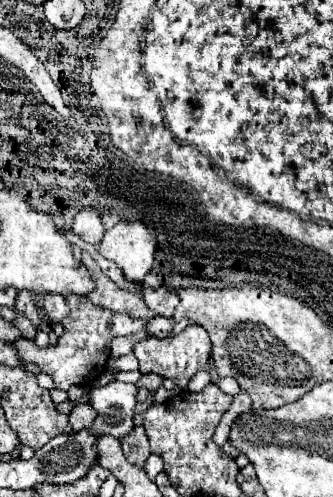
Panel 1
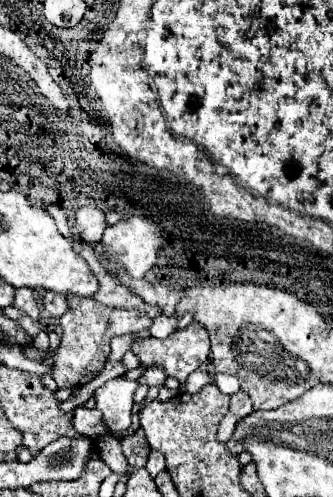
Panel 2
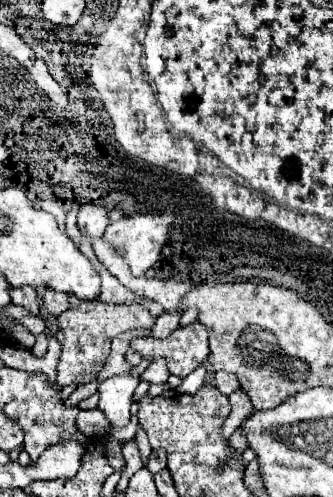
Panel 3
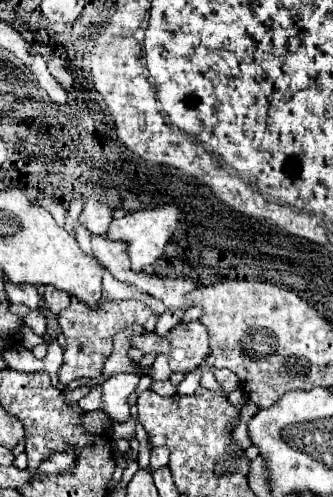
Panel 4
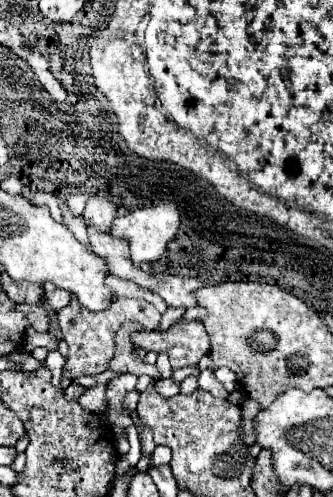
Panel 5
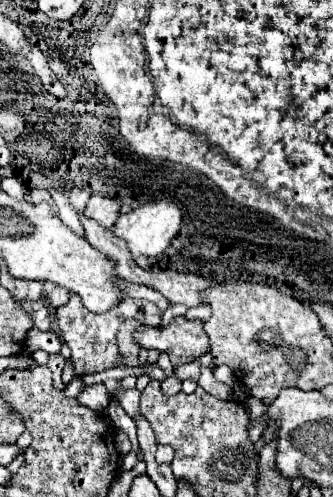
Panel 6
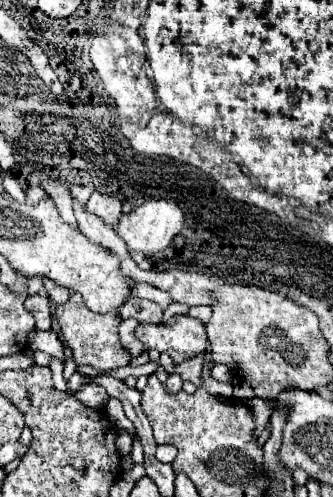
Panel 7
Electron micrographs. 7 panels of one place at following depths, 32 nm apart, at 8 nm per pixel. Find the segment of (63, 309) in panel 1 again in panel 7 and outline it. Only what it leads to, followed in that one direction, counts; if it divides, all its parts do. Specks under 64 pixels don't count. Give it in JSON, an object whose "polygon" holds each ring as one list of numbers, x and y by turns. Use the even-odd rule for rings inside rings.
{"polygon":[[44,278,44,288,46,288,48,296,50,296,56,304,64,304,64,300,68,300,68,296,70,296,70,290,68,290,68,288,58,286,58,284,54,284,54,282,48,280,48,278]]}

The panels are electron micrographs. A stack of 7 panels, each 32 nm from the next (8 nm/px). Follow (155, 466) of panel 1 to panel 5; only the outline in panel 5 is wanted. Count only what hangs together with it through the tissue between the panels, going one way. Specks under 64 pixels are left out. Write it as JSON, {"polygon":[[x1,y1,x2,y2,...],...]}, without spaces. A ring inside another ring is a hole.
{"polygon":[[156,446,152,460,154,464,168,464,172,460,172,450,168,446]]}

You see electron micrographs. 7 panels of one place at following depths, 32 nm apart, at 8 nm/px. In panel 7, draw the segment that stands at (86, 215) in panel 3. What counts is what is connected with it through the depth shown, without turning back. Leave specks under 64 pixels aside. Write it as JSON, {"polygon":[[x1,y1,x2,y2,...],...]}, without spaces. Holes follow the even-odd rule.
{"polygon":[[94,192,92,198,88,200,88,210,100,218,104,218,110,226,118,222,118,218,122,216,122,200,114,198,114,196,106,196,100,192]]}

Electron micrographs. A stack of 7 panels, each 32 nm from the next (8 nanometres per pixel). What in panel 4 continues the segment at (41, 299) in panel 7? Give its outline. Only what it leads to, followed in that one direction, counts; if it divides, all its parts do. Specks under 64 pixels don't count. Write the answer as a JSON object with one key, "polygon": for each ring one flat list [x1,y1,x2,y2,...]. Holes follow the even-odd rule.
{"polygon":[[18,304,18,306,12,306,12,312,20,314,26,322,26,326,30,326,36,334,46,334,46,316,42,312,42,308,28,308,24,304]]}

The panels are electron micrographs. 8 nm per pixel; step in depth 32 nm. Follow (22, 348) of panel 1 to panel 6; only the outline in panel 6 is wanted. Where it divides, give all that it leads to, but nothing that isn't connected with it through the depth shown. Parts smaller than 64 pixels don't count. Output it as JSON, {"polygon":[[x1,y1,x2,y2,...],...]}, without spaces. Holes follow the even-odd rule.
{"polygon":[[76,294,70,296,70,302,66,306,60,306,56,310,56,316,58,316,58,322,62,326,62,338,72,350,70,360,74,362,74,370,80,376,82,374,102,372,102,370,118,366,120,352,118,352,118,344,116,344,116,334,118,334,118,326,126,318,134,318,134,320,138,320,144,326,160,326,160,320,162,320,162,312,158,310,158,306,148,302,148,300,124,298,112,310,108,310,104,314,92,314,88,308,82,306,80,296,76,296]]}

